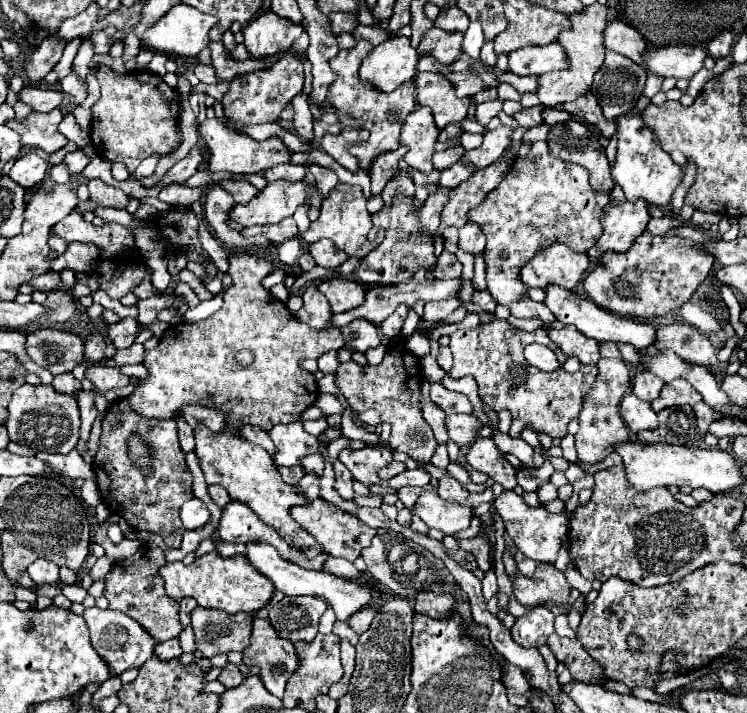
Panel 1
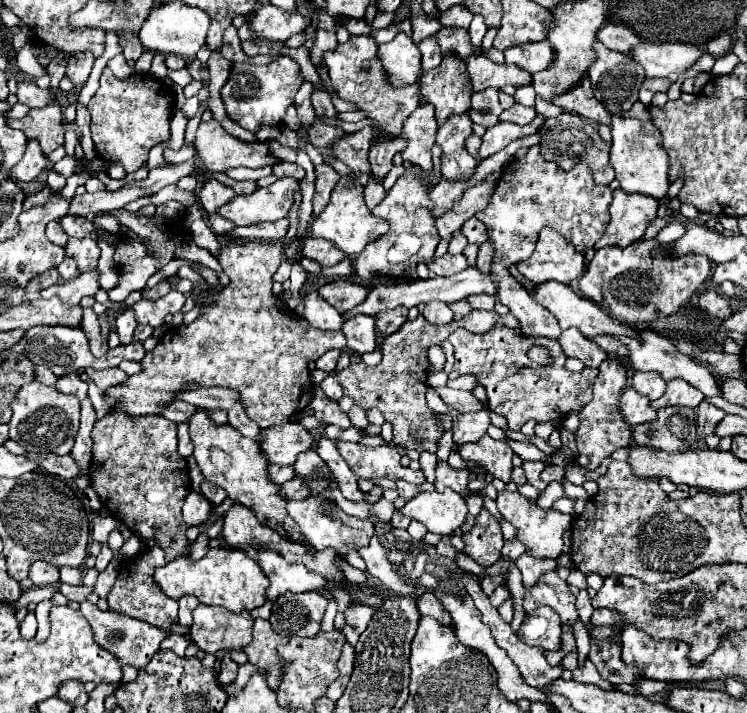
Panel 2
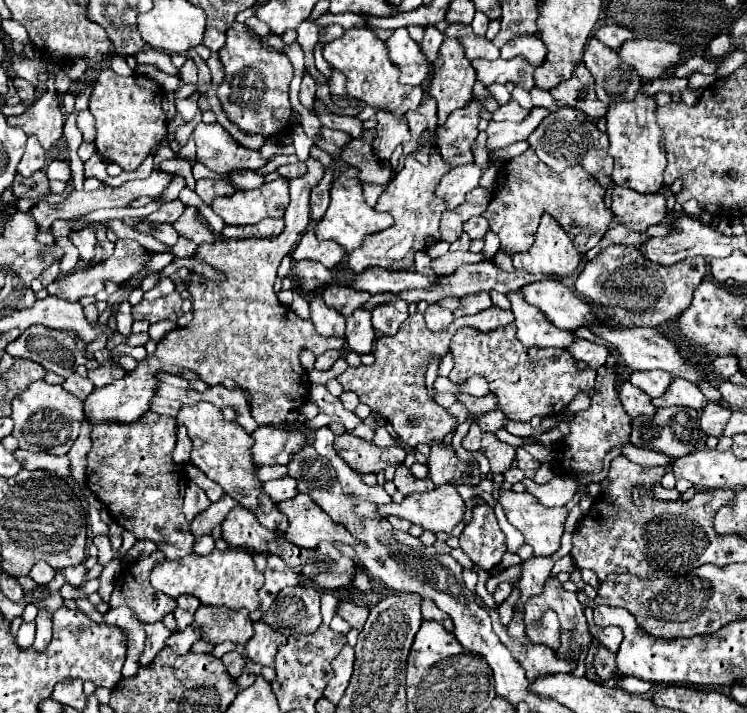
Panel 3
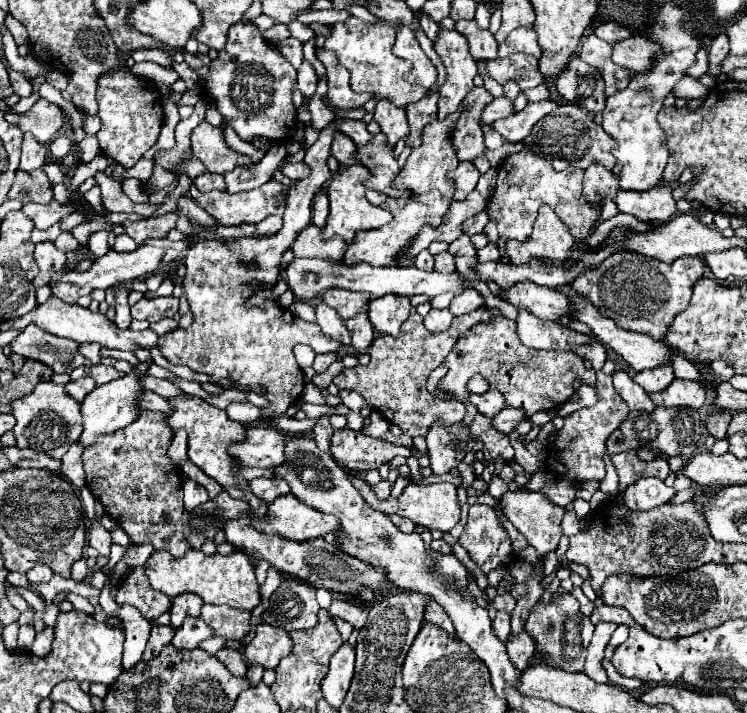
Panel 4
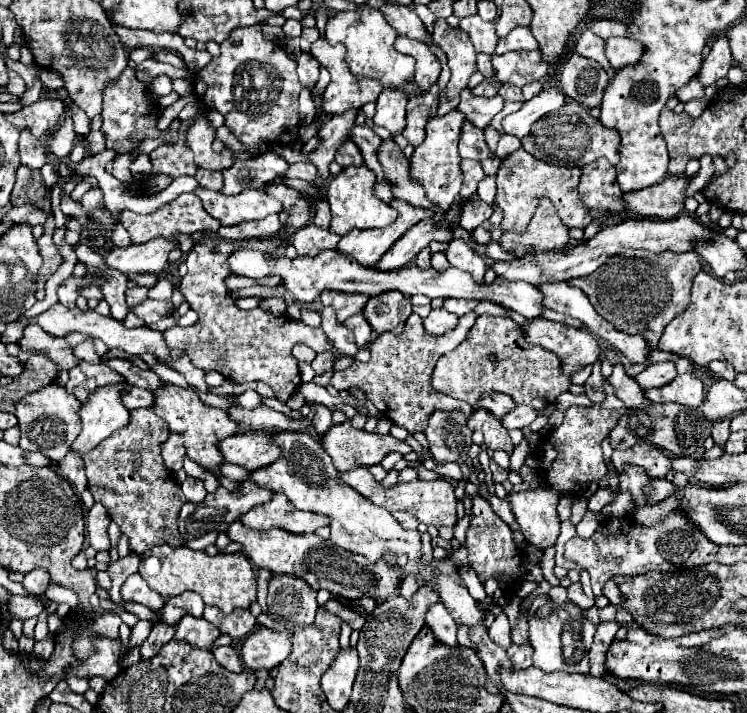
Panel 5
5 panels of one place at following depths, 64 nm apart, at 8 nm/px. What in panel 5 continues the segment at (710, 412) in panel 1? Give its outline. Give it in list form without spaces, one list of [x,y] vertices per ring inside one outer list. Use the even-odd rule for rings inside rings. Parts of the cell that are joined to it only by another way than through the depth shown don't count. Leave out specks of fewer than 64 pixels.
[[[728,418],[712,424],[712,438],[714,438],[716,444],[724,446],[726,440],[728,440],[728,436],[730,436],[730,420]]]

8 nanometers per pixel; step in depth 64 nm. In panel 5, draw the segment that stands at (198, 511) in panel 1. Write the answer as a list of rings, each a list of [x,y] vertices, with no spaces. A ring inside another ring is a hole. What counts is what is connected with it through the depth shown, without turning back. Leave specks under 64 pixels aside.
[[[188,476],[188,478],[184,480],[182,492],[184,492],[186,500],[190,500],[190,502],[200,502],[200,500],[204,500],[204,496],[206,496],[204,484],[202,484],[200,480],[192,480],[192,476]]]

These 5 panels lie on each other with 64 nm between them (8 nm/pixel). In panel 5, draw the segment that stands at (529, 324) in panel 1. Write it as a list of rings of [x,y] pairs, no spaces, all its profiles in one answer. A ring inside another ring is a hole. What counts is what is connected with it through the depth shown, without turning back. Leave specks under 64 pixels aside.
[[[468,312],[460,318],[458,326],[444,336],[432,336],[424,330],[422,326],[422,318],[418,314],[410,314],[410,318],[406,320],[406,326],[400,334],[392,334],[392,332],[384,332],[380,334],[372,344],[370,344],[370,352],[372,358],[368,362],[358,362],[354,360],[354,364],[342,372],[334,372],[332,376],[332,386],[342,392],[350,386],[358,386],[360,390],[364,390],[368,394],[368,400],[386,416],[390,418],[394,424],[406,428],[410,434],[414,432],[422,432],[428,424],[428,416],[434,410],[462,410],[466,416],[472,414],[472,406],[468,406],[462,400],[456,400],[452,396],[444,396],[442,392],[436,392],[430,384],[430,376],[434,372],[436,360],[454,350],[464,336],[468,334],[468,330],[472,328],[472,324],[476,322],[476,314]]]

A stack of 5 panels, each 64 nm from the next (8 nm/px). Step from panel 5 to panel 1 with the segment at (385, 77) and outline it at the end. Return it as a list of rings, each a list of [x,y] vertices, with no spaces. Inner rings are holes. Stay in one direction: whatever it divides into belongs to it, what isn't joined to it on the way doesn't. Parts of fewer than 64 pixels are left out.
[[[358,40],[354,48],[340,50],[338,56],[330,58],[330,68],[336,74],[336,80],[330,84],[328,92],[328,102],[340,112],[338,118],[344,126],[356,126],[356,128],[366,128],[370,130],[368,142],[350,148],[350,152],[360,160],[360,166],[364,170],[370,168],[374,156],[386,150],[396,150],[398,148],[398,136],[400,136],[400,126],[406,120],[406,116],[416,108],[416,88],[414,86],[400,86],[394,92],[380,92],[378,88],[372,88],[372,84],[364,84],[358,76],[358,66],[372,52],[372,44],[368,40]]]

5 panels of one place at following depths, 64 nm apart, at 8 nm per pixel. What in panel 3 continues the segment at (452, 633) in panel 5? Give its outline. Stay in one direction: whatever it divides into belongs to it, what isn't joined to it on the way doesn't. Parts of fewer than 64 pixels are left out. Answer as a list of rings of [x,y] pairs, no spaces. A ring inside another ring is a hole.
[[[422,600],[422,616],[424,616],[426,620],[440,622],[448,632],[454,630],[452,620],[448,620],[448,616],[444,616],[444,612],[440,612],[440,608],[436,608],[436,604],[434,604],[432,600]]]

